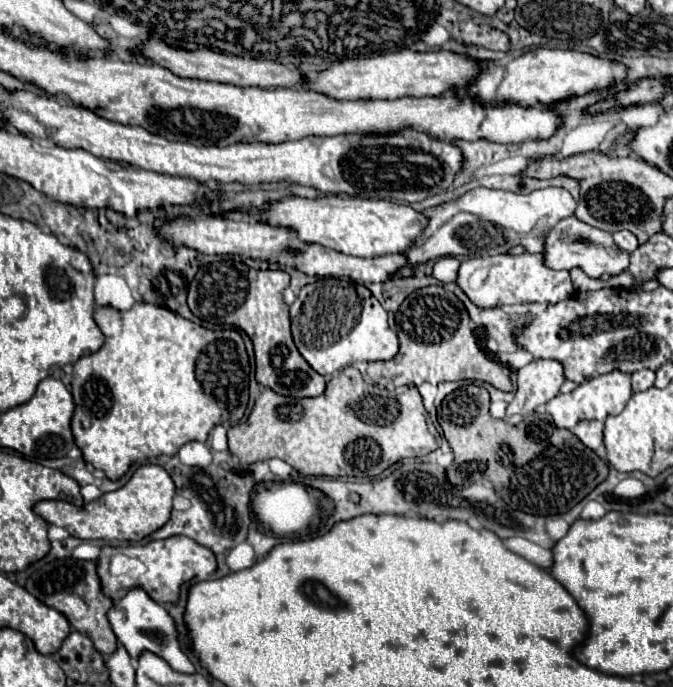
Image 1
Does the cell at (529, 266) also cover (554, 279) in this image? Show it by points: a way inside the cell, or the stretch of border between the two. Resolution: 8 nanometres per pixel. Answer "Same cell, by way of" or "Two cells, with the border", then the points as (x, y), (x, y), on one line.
Same cell, by way of (541, 275)

